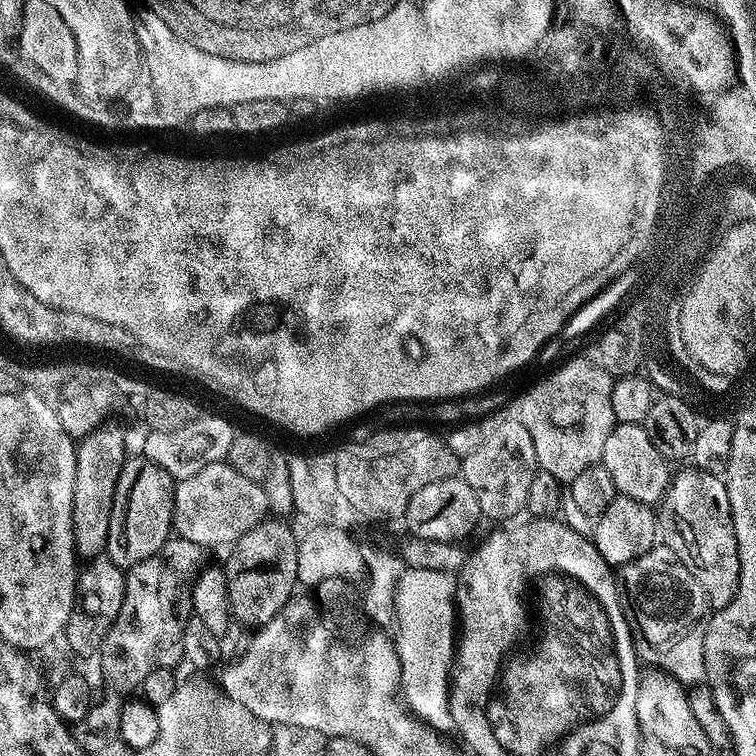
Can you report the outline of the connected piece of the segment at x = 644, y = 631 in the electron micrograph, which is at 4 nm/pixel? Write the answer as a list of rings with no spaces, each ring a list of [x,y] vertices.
[[[657,542],[650,550],[646,550],[646,554],[619,565],[615,577],[620,609],[632,632],[632,645],[636,648],[637,657],[645,665],[652,664],[648,666],[670,674],[682,685],[705,683],[704,626],[710,615],[708,599],[694,574],[690,574],[690,570],[686,570],[686,566],[678,558],[678,554],[674,554],[674,550],[670,550],[662,542]]]

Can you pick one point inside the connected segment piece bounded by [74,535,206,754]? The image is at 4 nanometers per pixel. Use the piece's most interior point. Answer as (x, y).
(147, 634)

